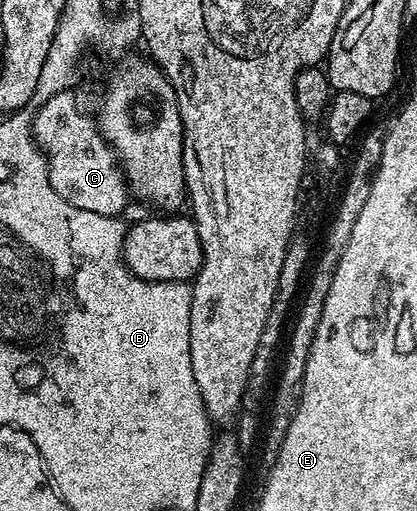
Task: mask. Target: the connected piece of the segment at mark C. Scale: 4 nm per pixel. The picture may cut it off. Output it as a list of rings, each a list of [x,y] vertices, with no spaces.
[[[75,89],[63,90],[62,93],[51,93],[49,98],[39,109],[36,108],[32,118],[32,137],[36,145],[43,151],[48,164],[48,175],[50,176],[51,187],[62,200],[76,208],[85,209],[88,212],[95,212],[98,215],[108,217],[119,217],[126,206],[128,197],[127,182],[124,173],[120,168],[112,147],[102,137],[99,123],[92,115],[85,100]]]

